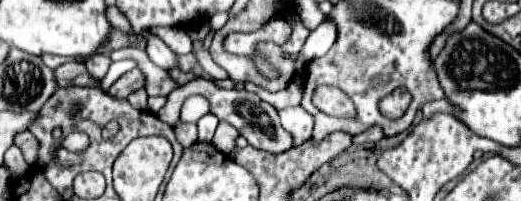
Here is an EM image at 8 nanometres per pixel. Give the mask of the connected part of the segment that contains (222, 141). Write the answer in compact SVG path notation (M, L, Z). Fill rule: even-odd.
M220 123L216 129L216 135L212 139L212 145L222 151L224 155L230 155L232 149L236 147L236 139L238 139L238 131L230 125L230 123Z

